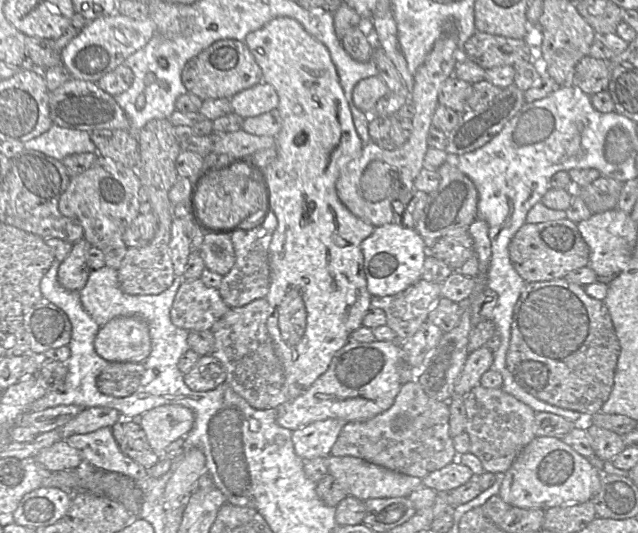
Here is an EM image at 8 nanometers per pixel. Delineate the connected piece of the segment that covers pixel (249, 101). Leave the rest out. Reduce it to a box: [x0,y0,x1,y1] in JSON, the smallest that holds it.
[230,83,279,119]

